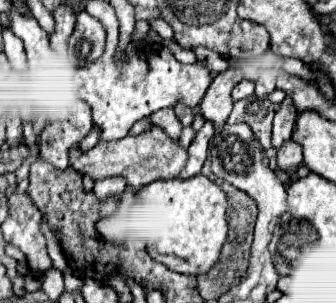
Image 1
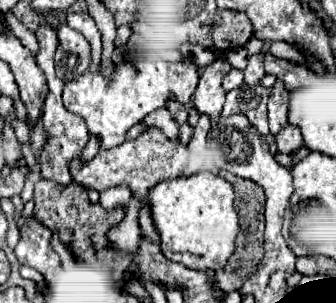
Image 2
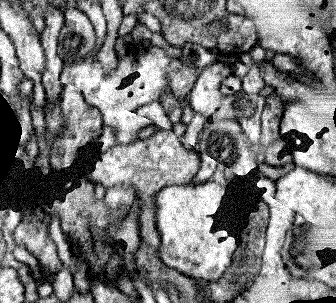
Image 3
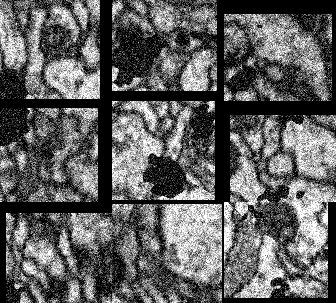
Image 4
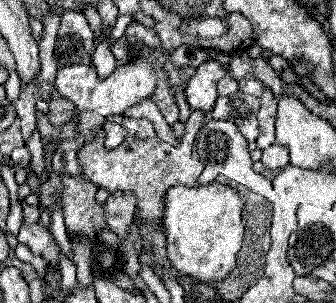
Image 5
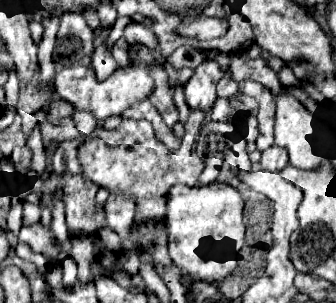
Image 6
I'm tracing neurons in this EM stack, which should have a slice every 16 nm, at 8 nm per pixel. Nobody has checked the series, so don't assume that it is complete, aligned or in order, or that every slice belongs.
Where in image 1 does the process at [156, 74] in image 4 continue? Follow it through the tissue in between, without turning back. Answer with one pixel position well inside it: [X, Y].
[186, 116]

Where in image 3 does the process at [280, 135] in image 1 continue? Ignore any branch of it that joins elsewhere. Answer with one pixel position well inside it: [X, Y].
[275, 106]

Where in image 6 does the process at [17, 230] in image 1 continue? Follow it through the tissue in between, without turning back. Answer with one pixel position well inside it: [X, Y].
[39, 241]

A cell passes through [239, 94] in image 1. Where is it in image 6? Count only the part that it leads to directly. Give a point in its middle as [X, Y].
[227, 88]

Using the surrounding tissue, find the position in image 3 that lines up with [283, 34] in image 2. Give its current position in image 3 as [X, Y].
[288, 47]

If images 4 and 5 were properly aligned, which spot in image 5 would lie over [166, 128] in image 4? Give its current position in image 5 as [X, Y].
[175, 134]

